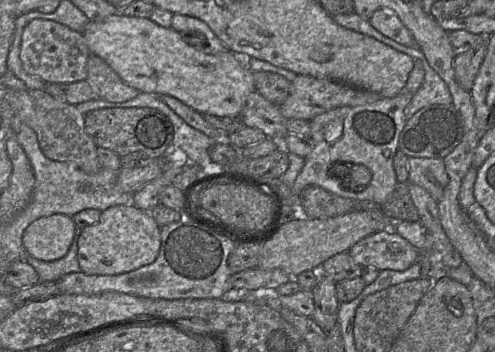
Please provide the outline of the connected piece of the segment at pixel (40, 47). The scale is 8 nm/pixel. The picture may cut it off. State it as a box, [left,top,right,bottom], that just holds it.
[20,19,90,84]

